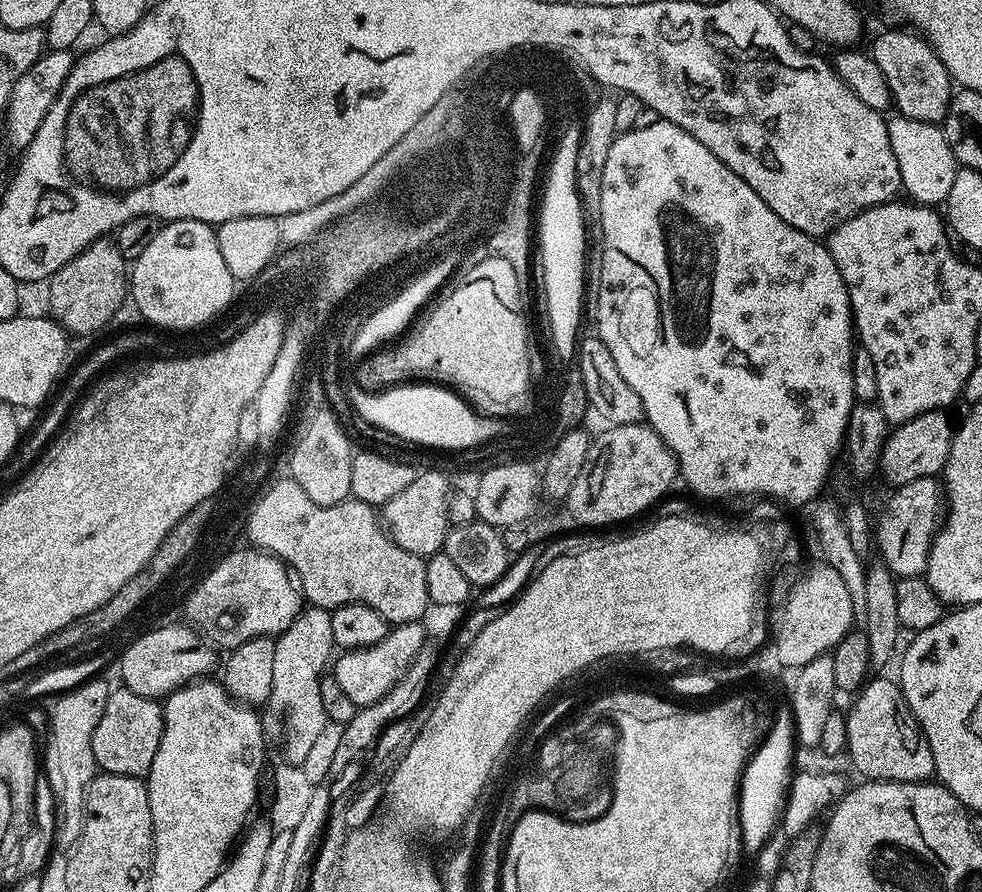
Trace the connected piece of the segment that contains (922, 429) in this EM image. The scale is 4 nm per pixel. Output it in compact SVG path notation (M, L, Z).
M927 411L910 422L897 425L890 433L880 452L878 468L881 477L897 488L917 478L939 475L949 457L954 424L945 411Z

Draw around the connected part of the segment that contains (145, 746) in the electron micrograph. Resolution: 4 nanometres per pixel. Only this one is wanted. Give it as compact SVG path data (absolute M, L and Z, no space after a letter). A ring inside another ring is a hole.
M126 687L109 691L106 710L102 710L102 718L94 730L94 758L97 769L113 772L123 776L147 777L150 766L154 762L154 754L158 754L158 742L162 742L164 729L164 709L159 699L142 694L134 694Z

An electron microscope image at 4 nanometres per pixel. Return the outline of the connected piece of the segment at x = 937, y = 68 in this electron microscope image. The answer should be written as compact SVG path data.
M907 31L882 33L870 47L871 58L878 62L878 70L886 77L886 86L890 86L892 102L899 115L918 122L940 124L954 95L952 75L923 36Z

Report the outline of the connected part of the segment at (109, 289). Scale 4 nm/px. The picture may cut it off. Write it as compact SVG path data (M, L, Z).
M101 238L99 240L93 241L92 244L86 246L73 260L66 262L66 266L62 266L59 270L50 277L47 281L46 287L48 287L48 308L47 311L50 313L51 319L55 320L61 328L64 329L65 333L73 334L72 332L77 332L78 335L84 336L87 332L96 332L99 328L104 328L112 319L116 316L116 311L123 306L124 300L126 304L126 297L130 292L130 268L129 265L122 258L120 253L120 245L115 239L112 238Z

